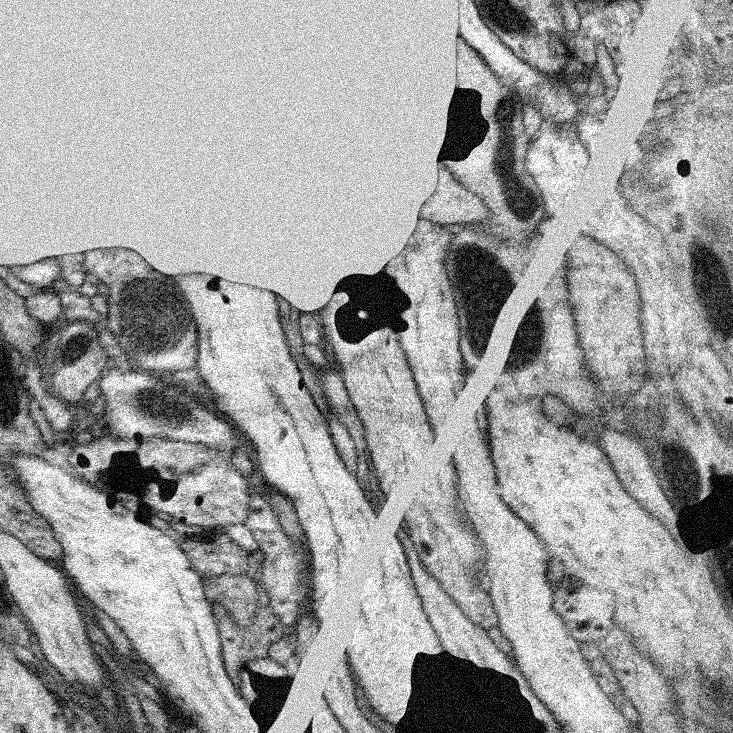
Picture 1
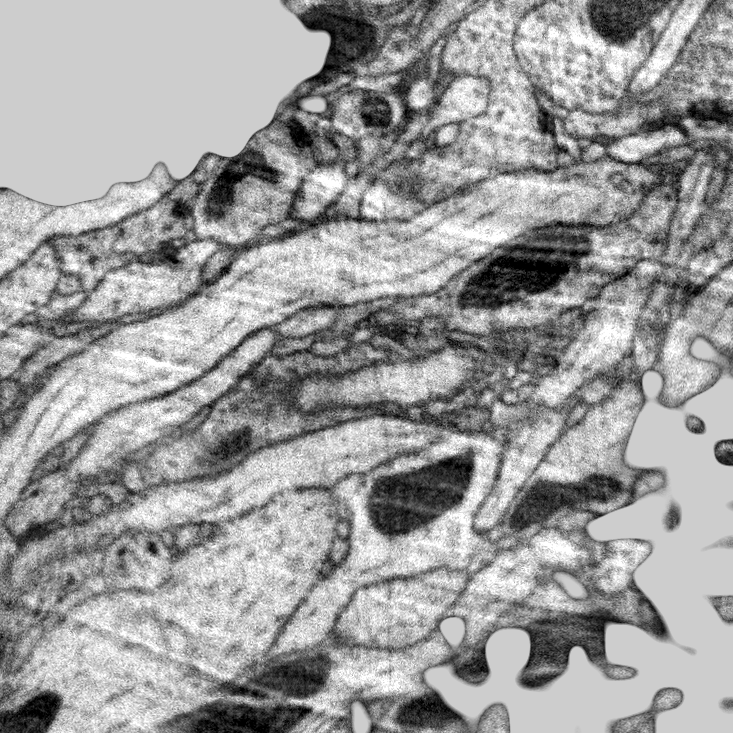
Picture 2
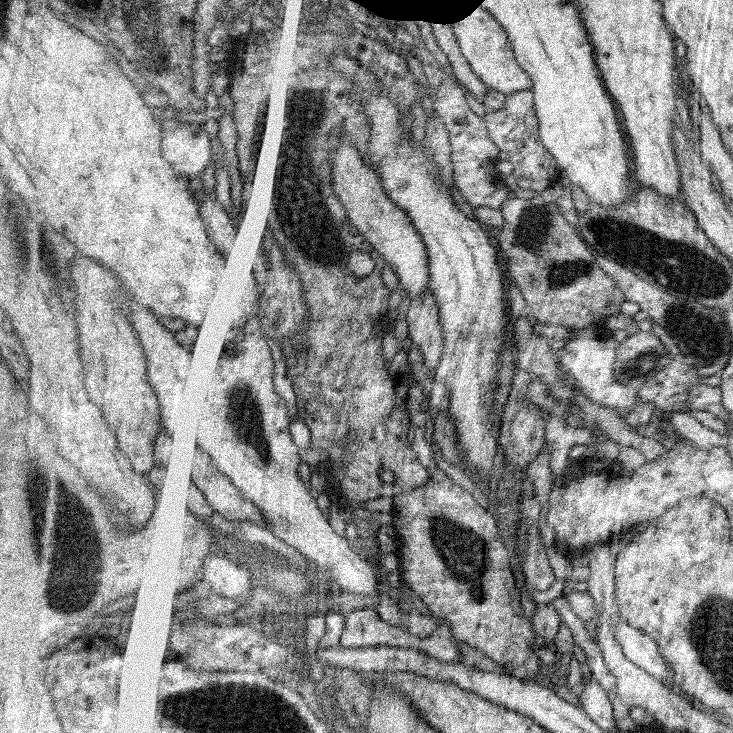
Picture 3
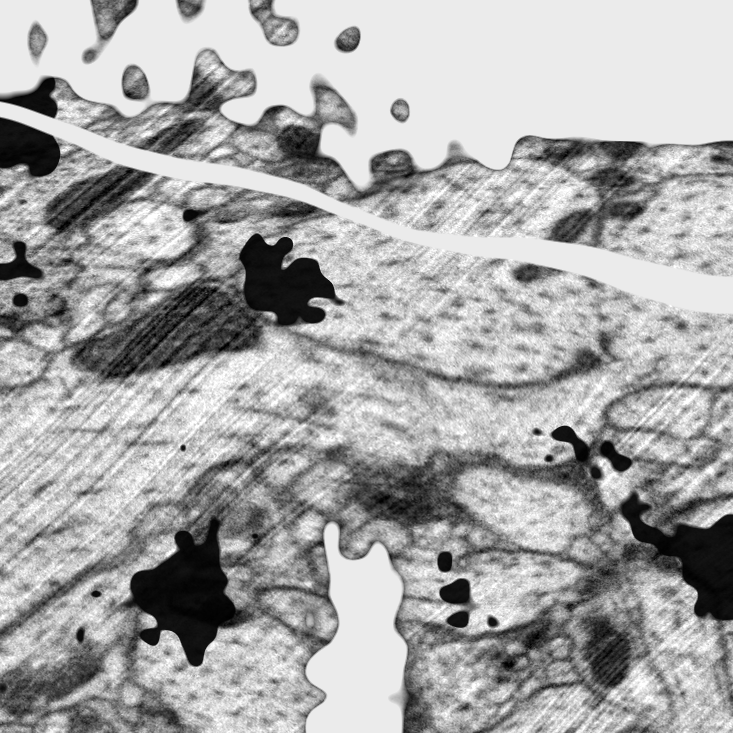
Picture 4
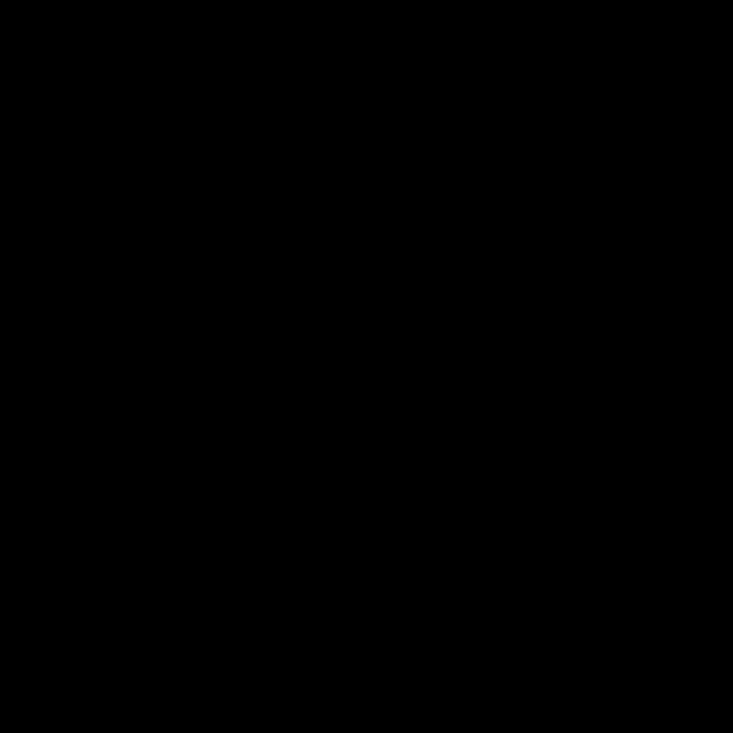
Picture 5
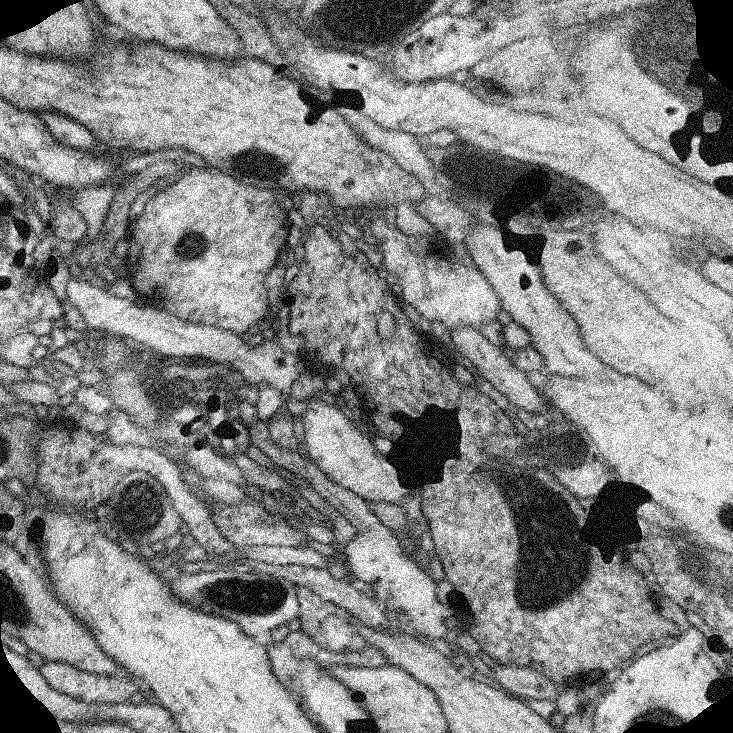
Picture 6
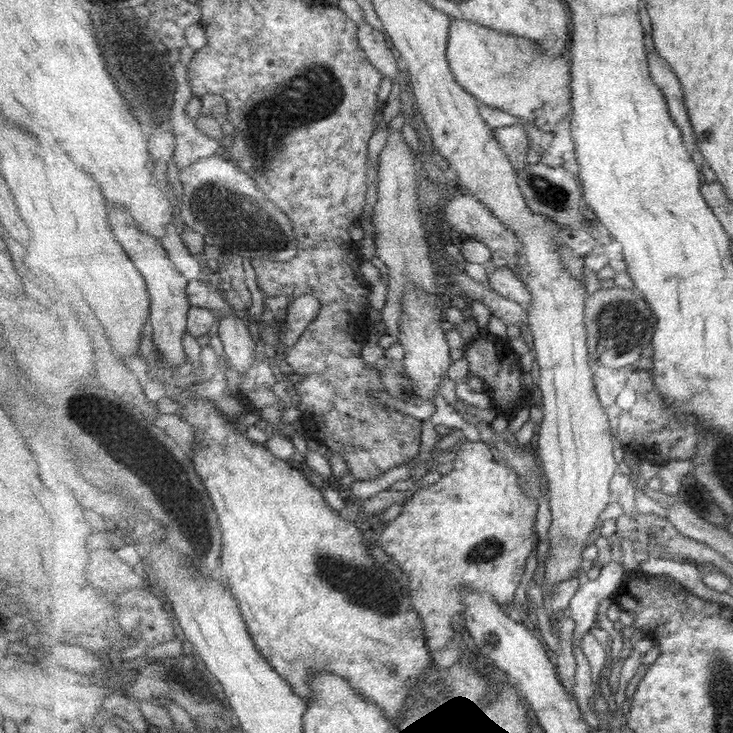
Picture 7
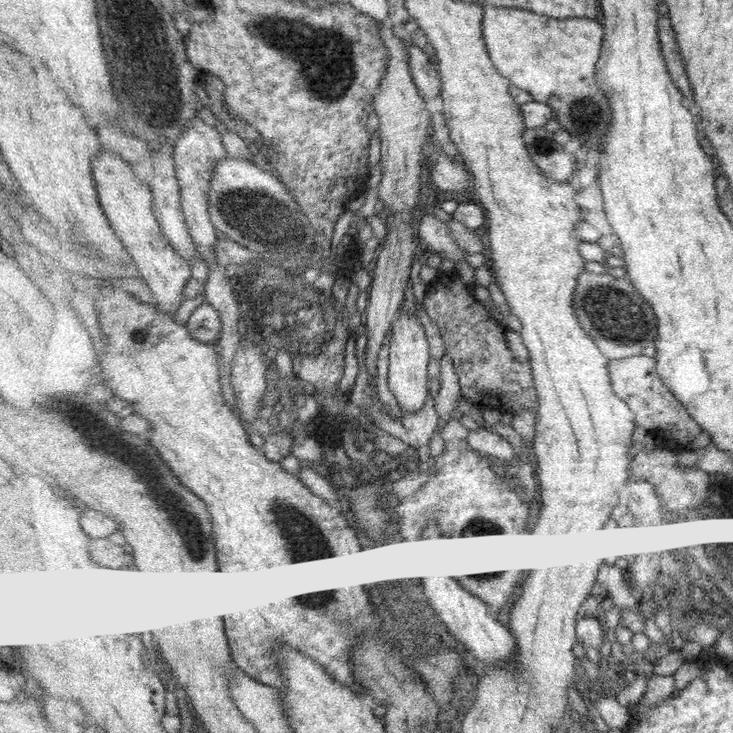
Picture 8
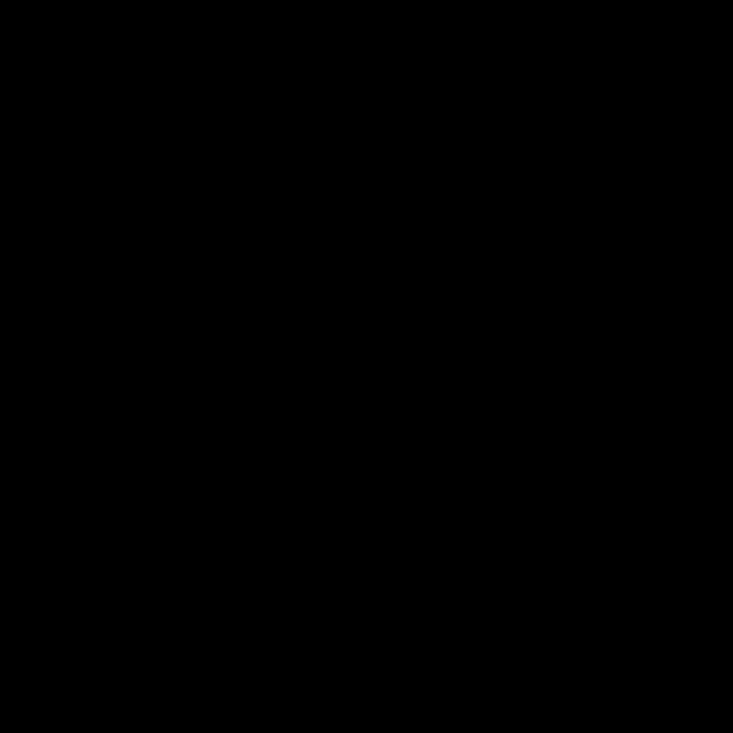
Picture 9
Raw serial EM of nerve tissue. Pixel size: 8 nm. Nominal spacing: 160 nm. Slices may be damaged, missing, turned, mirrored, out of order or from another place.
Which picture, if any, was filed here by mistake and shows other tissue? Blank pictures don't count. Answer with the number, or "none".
4

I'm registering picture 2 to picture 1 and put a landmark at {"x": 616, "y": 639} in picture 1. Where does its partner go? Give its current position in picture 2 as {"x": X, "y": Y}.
{"x": 98, "y": 606}

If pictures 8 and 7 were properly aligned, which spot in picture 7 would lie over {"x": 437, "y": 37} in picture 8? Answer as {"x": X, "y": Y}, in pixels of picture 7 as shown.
{"x": 411, "y": 57}

